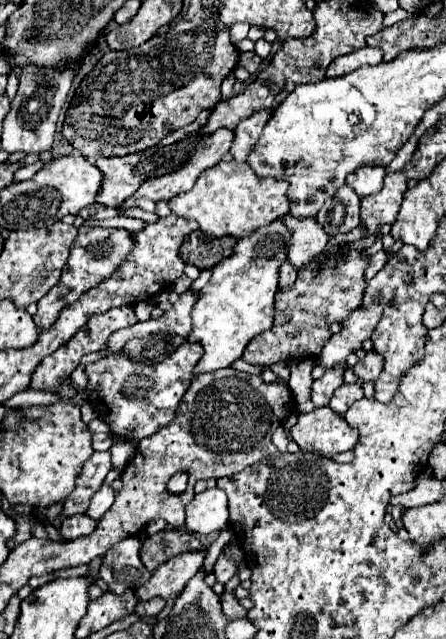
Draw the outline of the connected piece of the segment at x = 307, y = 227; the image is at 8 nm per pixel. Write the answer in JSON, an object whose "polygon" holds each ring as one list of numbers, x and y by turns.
{"polygon":[[288,213,280,221,292,231,292,239,288,245,288,261,296,269,300,269,302,263,310,263,310,259,314,259,318,251,324,251,328,235,316,221,316,217,294,217]]}

